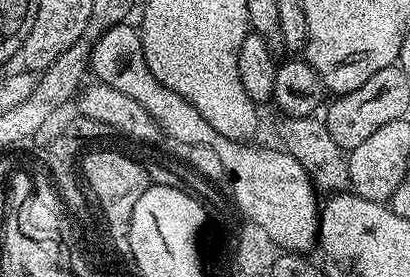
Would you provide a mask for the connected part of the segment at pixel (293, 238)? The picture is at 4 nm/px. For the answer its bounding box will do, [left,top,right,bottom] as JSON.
[89,21,321,254]

